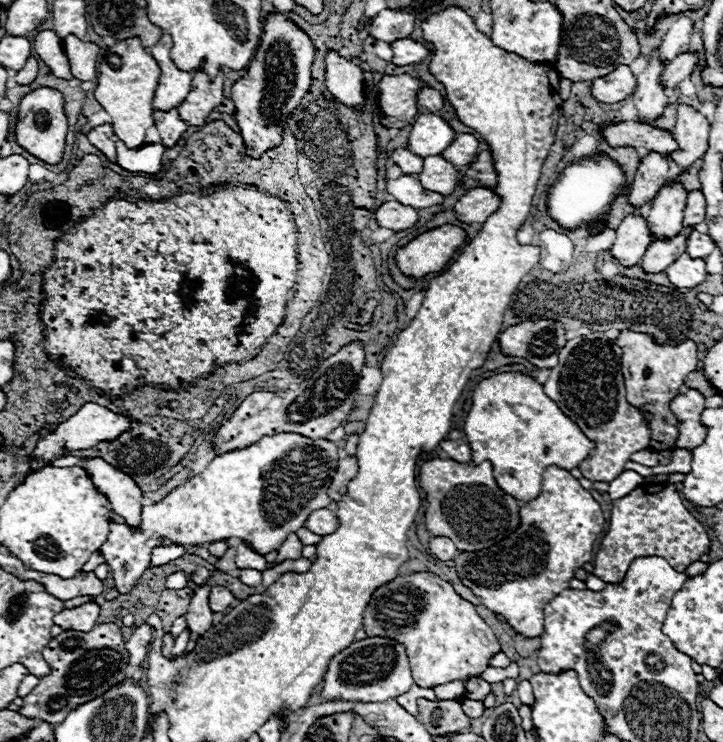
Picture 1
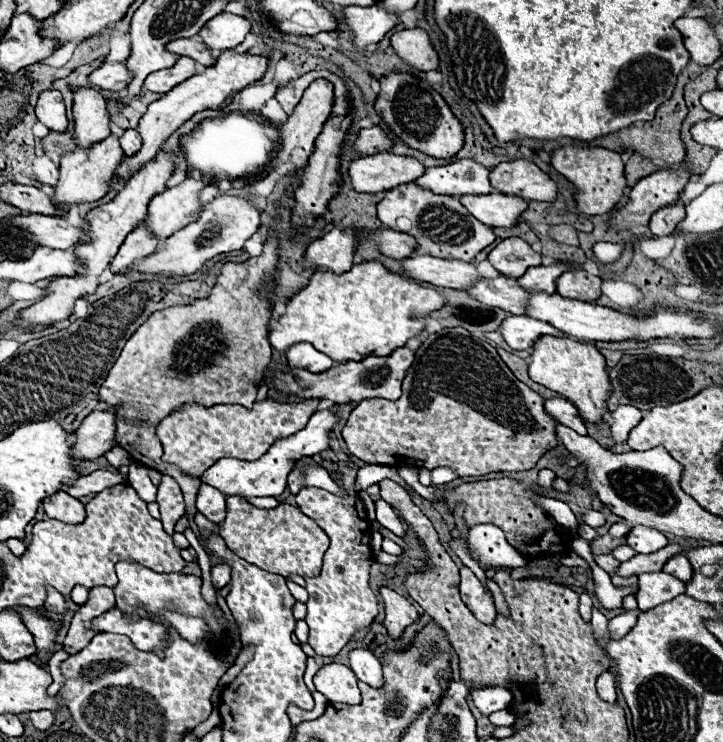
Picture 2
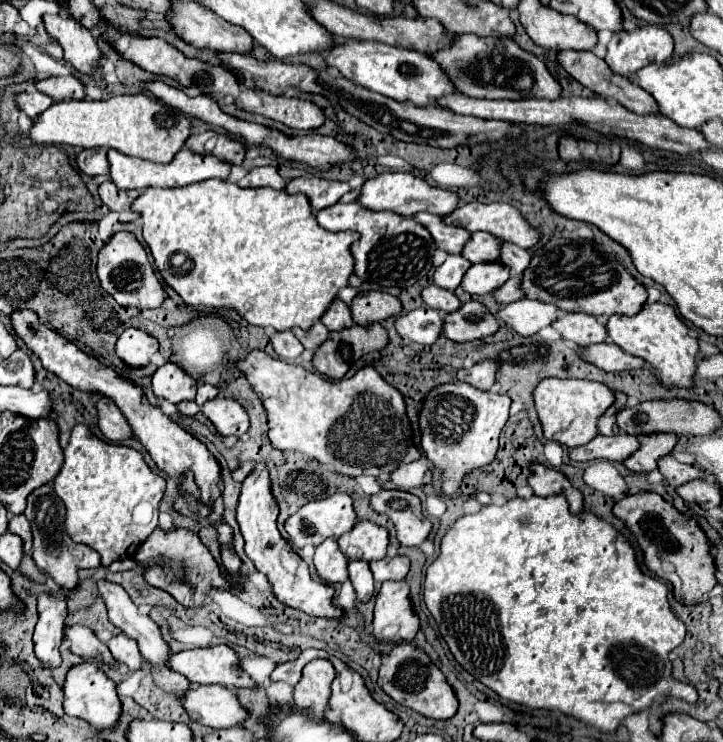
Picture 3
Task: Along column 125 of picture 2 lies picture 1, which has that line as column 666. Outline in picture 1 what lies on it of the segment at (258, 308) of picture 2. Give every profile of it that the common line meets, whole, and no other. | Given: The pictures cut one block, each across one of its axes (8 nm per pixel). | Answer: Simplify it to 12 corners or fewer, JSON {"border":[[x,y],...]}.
{"border":[[622,330],[626,400],[644,410],[650,446],[674,450],[668,408],[698,364],[692,340],[656,346]]}

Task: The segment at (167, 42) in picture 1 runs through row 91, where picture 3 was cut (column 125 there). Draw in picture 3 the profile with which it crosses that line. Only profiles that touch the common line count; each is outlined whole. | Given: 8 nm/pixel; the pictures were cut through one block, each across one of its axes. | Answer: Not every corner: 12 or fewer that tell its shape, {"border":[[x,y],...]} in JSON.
{"border":[[182,148],[154,164],[108,150],[120,190],[228,178],[230,164]]}

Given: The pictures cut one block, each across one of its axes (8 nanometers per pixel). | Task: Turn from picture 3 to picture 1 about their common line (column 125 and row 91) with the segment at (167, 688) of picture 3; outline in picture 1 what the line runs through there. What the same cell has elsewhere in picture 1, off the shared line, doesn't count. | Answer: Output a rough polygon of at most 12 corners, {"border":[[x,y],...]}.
{"border":[[628,66],[592,80],[590,94],[614,104],[634,92],[636,78]]}

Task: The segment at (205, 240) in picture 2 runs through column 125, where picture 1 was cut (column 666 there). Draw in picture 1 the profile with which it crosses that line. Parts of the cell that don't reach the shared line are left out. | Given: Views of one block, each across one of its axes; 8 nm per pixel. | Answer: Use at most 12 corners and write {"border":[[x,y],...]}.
{"border":[[682,254],[666,274],[676,288],[706,278],[702,258]]}

